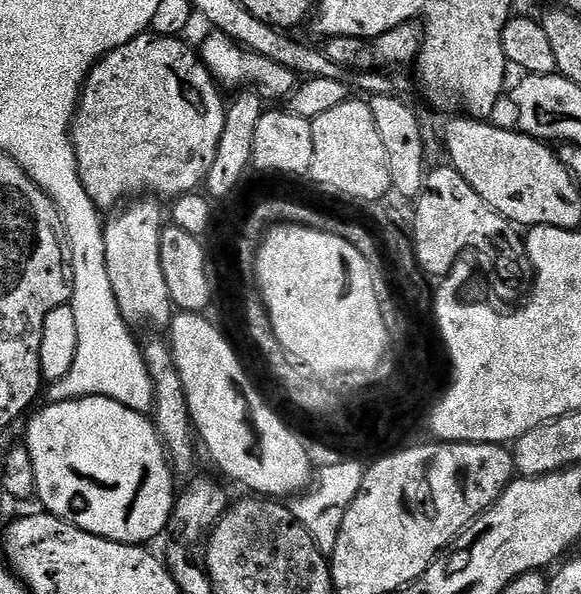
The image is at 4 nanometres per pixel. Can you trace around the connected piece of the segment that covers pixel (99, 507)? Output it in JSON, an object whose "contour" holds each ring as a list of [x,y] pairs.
{"contour":[[[83,397],[80,401],[54,401],[46,404],[46,406],[46,409],[39,410],[40,408],[38,408],[28,418],[28,421],[30,420],[29,434],[23,438],[24,444],[31,455],[31,467],[35,471],[35,497],[36,500],[41,500],[40,508],[44,512],[51,513],[53,516],[63,519],[91,535],[99,535],[108,541],[117,541],[128,545],[145,545],[149,543],[152,537],[159,536],[164,529],[166,532],[170,528],[169,517],[173,514],[175,500],[173,477],[175,478],[175,473],[171,468],[165,446],[161,443],[161,436],[157,433],[157,428],[153,426],[152,420],[146,414],[131,411],[127,407],[123,407],[123,403],[106,397]]]}

